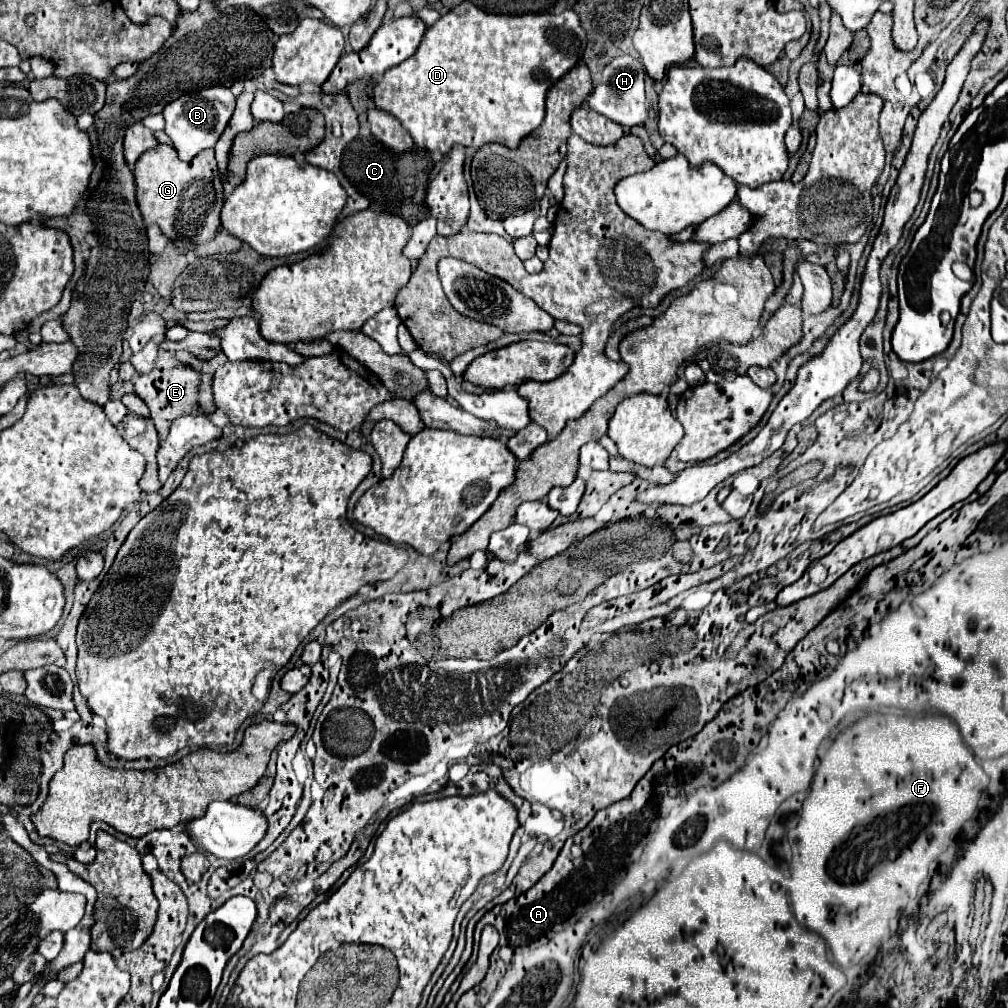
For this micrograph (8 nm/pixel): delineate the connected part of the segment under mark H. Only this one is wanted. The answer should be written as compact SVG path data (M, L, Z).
M631 55L615 57L601 73L601 81L593 89L589 97L589 105L593 111L605 115L607 119L613 119L621 123L623 127L643 125L647 117L647 105L645 105L645 67L641 61L637 61Z

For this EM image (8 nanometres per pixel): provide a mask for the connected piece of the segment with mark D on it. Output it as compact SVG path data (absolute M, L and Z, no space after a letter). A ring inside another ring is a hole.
M463 1L427 29L423 43L407 63L385 71L373 89L373 103L403 125L419 149L431 153L447 153L457 143L475 149L485 143L503 143L515 149L523 137L541 125L547 89L581 61L581 41L585 47L585 31L571 9L559 15L502 15L485 13L473 3Z

